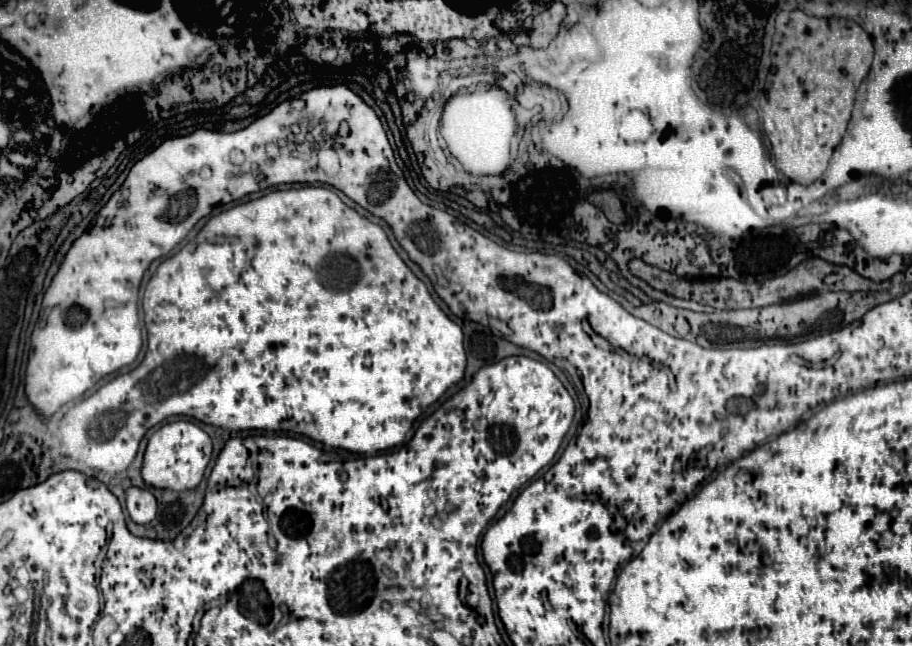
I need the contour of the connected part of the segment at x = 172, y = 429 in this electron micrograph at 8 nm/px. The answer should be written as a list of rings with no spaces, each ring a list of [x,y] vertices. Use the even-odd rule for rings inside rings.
[[[189,420],[167,423],[157,429],[147,443],[141,469],[143,480],[148,487],[157,489],[195,489],[205,473],[205,467],[209,465],[211,451],[211,439],[199,424]]]

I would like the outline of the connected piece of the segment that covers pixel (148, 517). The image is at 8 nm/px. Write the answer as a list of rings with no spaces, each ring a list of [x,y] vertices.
[[[129,487],[125,491],[125,503],[127,503],[129,517],[135,523],[149,523],[157,515],[157,499],[147,489]]]

